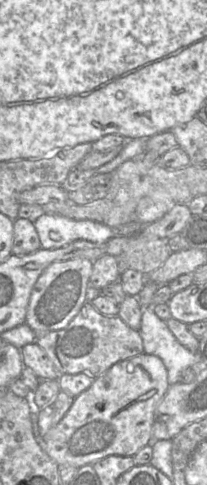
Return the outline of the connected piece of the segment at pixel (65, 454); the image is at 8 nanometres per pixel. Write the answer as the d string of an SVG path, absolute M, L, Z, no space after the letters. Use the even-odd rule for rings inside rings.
M141 353L117 362L96 377L87 390L74 398L65 416L42 437L42 449L59 466L71 465L77 468L93 464L110 455L133 457L153 441L155 410L169 386L167 369L158 356Z

